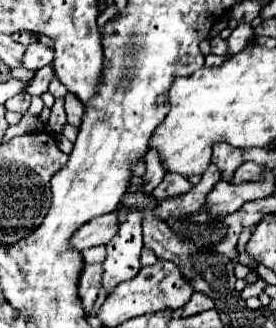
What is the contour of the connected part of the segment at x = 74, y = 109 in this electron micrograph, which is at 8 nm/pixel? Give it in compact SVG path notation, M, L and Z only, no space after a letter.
M67 94L63 100L65 100L67 122L69 122L69 124L73 124L75 128L79 128L79 126L81 126L81 122L83 122L83 112L85 112L83 104L79 104L79 102L75 100L75 96L71 96L71 94Z

